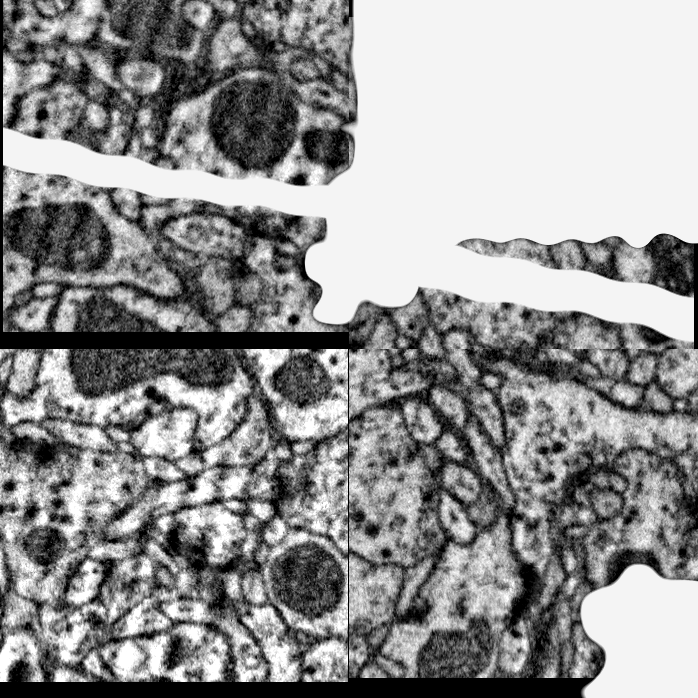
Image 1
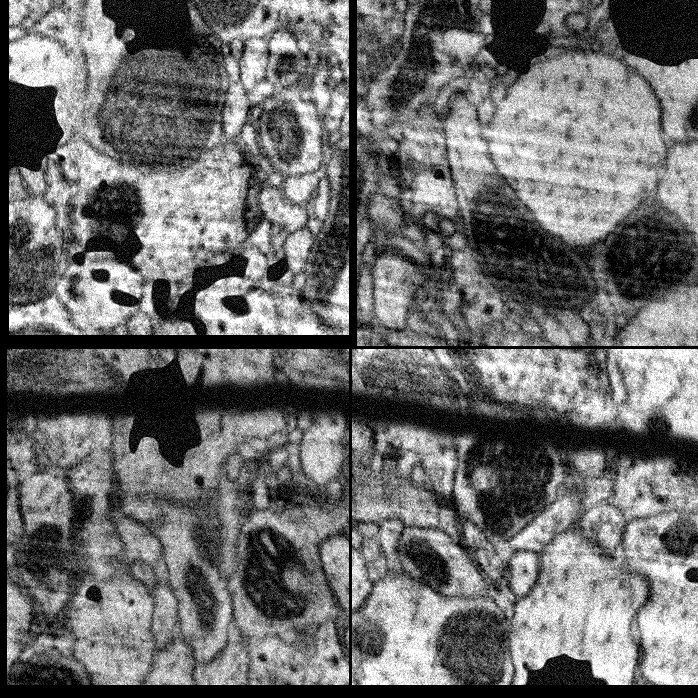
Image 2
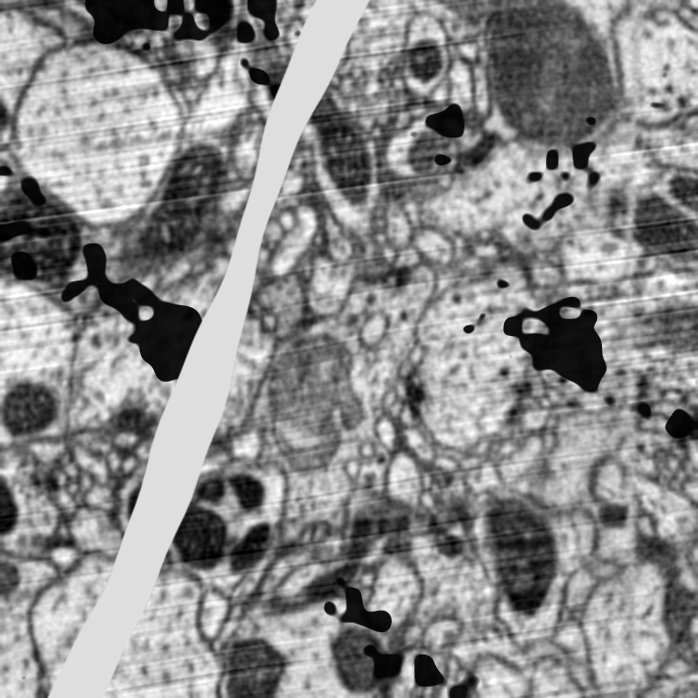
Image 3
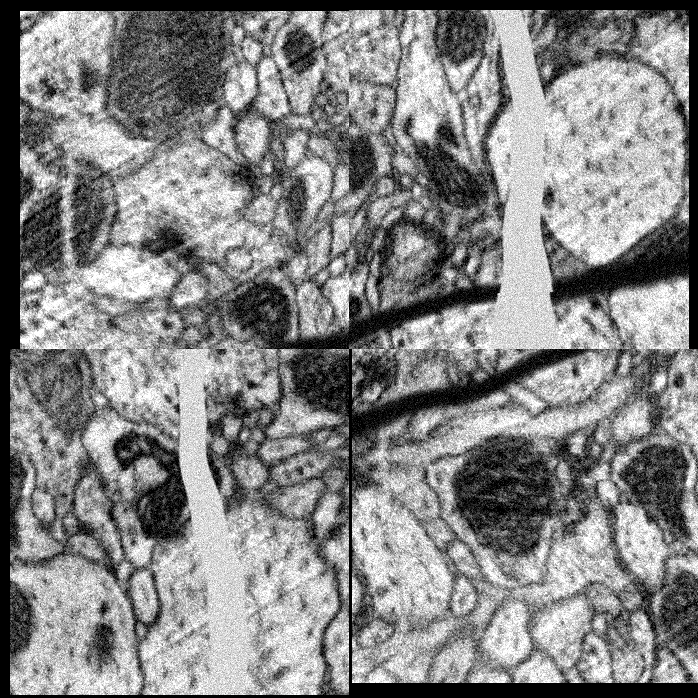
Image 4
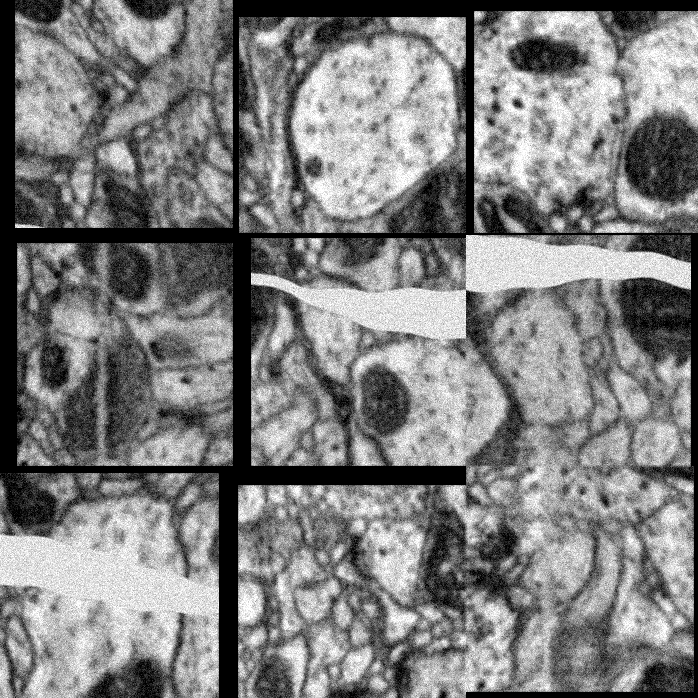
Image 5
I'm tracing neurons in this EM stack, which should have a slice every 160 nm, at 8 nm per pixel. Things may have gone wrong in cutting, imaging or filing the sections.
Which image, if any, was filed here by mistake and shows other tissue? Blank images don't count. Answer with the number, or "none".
1

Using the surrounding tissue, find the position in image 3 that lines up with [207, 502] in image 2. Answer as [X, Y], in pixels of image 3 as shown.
[525, 550]

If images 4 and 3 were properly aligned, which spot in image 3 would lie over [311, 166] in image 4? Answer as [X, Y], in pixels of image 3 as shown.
[414, 147]

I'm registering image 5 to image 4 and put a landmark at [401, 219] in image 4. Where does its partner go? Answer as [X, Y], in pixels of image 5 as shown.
[427, 660]

